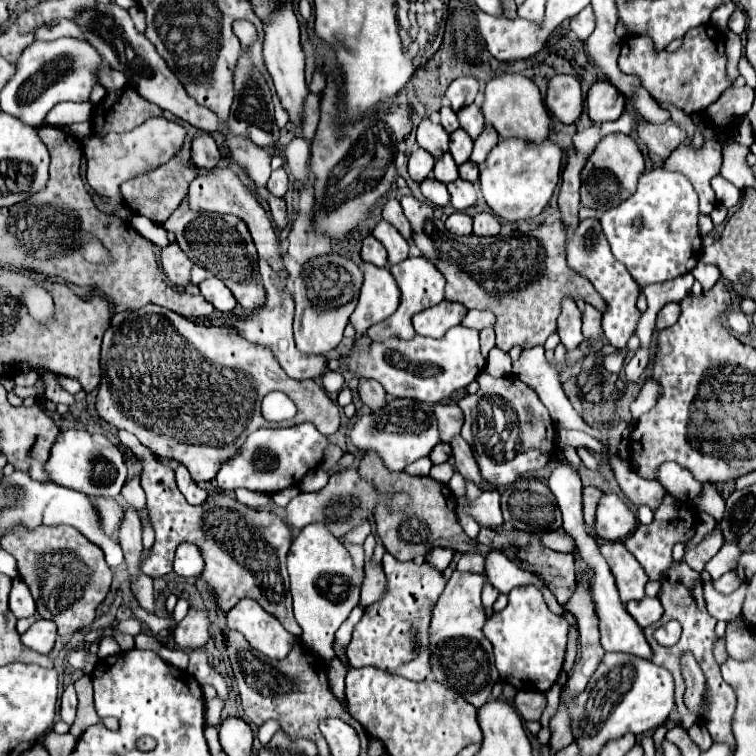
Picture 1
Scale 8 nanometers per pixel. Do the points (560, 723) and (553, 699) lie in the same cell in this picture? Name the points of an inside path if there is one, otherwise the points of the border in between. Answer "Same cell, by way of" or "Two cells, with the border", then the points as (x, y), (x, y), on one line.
Two cells, with the border (549, 726), (550, 719), (552, 719), (552, 717), (554, 717), (554, 715), (558, 712), (561, 700), (563, 698)

